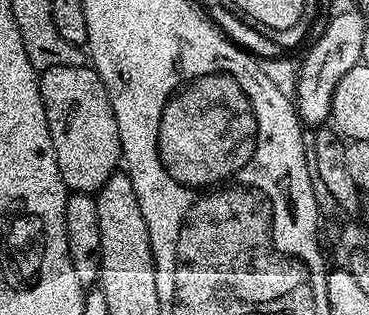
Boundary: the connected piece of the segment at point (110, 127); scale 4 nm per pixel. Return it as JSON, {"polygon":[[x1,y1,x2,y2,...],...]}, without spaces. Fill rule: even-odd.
{"polygon":[[89,64,52,67,41,70,38,86,48,119,52,147,56,151,56,163,67,190,97,194,108,183,110,176,119,172,122,161,116,115,100,75]]}

